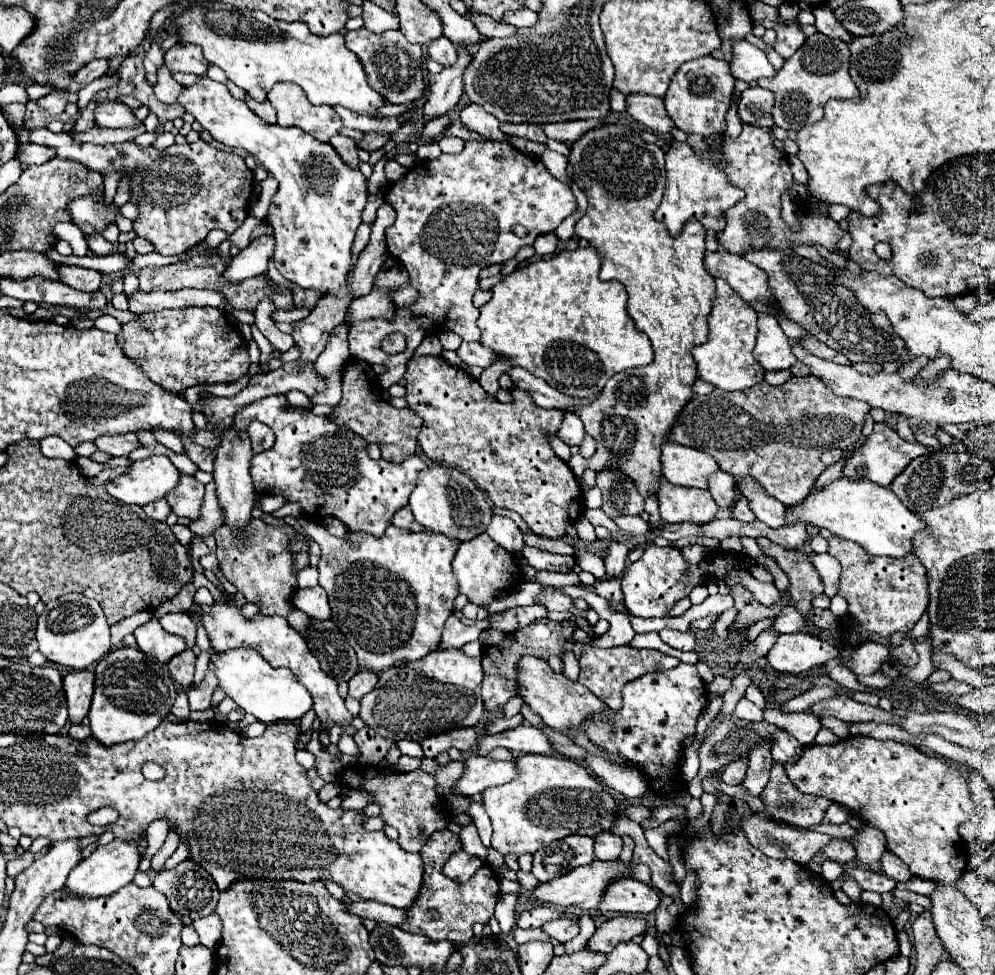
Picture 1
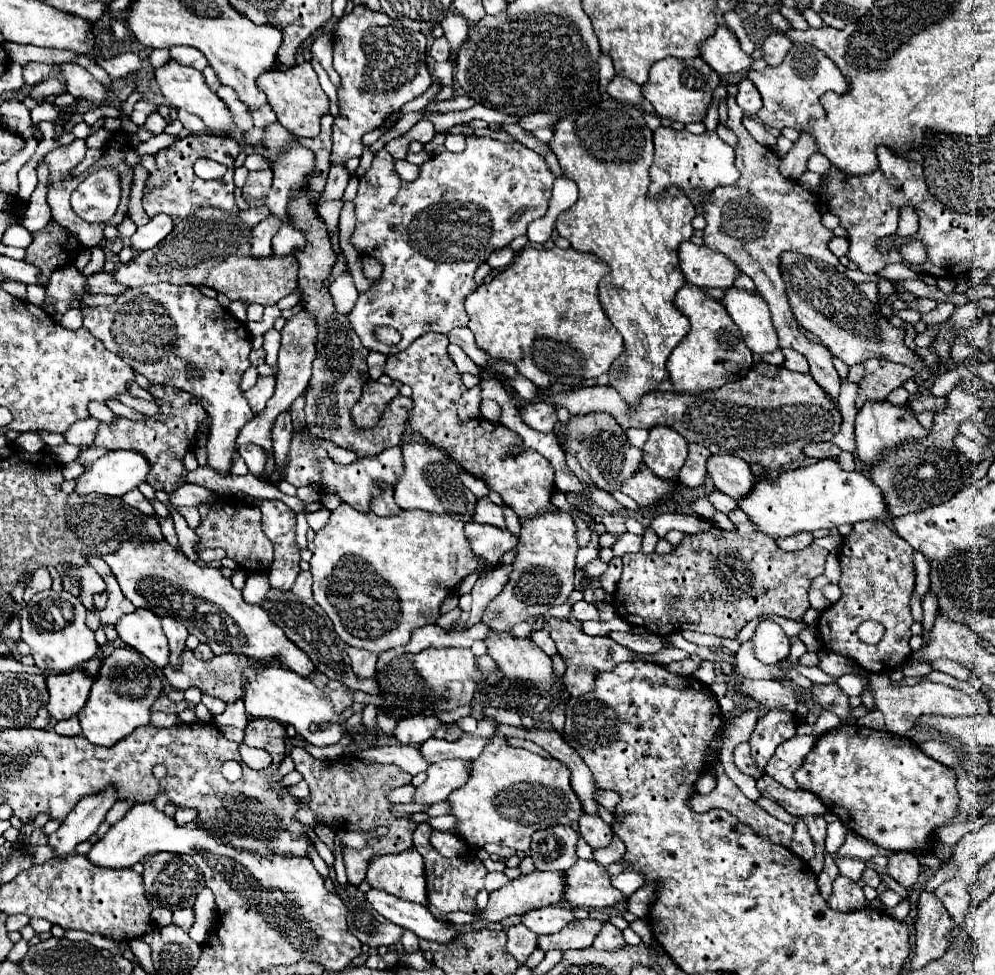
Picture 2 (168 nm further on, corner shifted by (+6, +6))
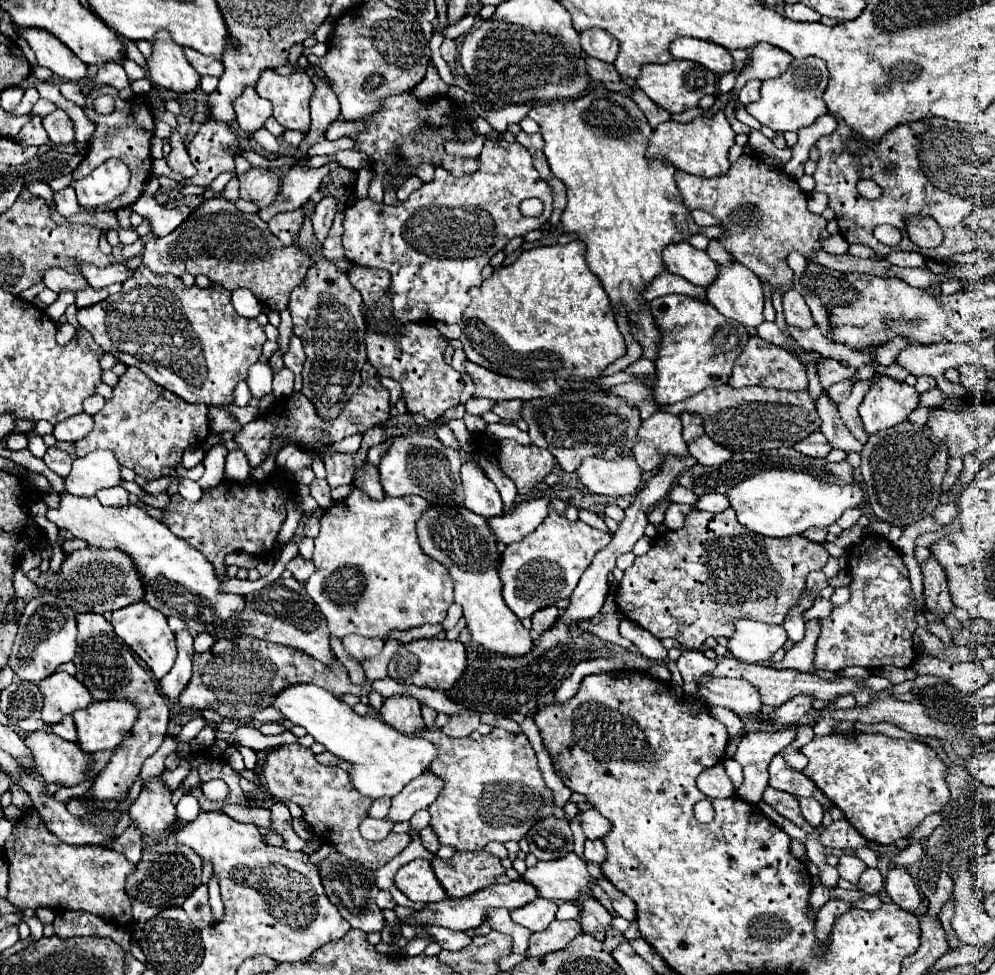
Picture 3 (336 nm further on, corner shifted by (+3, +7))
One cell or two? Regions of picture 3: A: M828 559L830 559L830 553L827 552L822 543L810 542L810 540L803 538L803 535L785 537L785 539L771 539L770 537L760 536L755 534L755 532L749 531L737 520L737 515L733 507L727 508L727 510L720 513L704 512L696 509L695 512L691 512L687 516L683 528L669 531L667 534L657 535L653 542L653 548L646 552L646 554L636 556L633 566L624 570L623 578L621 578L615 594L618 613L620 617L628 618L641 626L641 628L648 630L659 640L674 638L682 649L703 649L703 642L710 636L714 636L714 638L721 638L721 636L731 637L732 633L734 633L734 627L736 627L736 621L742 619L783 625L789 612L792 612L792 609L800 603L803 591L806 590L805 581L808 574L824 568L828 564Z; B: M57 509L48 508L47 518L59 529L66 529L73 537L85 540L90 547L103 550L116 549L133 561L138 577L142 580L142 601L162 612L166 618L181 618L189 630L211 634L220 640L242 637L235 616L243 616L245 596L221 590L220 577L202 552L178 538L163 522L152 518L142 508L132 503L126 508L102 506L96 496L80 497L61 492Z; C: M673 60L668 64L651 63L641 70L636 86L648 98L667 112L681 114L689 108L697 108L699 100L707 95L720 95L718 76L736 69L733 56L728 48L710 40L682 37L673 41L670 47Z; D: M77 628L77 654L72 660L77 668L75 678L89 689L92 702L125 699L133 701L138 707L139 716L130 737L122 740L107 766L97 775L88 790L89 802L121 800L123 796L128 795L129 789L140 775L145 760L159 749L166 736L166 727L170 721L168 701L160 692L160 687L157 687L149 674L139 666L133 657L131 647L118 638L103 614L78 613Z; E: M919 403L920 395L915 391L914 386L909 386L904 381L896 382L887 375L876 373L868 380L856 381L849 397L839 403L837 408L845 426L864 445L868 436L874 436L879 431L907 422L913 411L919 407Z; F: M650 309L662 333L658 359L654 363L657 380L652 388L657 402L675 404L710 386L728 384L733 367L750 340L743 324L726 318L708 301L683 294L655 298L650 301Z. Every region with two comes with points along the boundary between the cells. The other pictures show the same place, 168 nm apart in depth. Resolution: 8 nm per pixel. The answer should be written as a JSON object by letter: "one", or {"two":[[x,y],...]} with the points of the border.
{"A":"one","B":"one","C":{"two":[[674,59],[697,61],[717,76]]},"D":"one","E":{"two":[[880,375],[866,391],[857,408],[861,426],[868,435]]},"F":"one"}

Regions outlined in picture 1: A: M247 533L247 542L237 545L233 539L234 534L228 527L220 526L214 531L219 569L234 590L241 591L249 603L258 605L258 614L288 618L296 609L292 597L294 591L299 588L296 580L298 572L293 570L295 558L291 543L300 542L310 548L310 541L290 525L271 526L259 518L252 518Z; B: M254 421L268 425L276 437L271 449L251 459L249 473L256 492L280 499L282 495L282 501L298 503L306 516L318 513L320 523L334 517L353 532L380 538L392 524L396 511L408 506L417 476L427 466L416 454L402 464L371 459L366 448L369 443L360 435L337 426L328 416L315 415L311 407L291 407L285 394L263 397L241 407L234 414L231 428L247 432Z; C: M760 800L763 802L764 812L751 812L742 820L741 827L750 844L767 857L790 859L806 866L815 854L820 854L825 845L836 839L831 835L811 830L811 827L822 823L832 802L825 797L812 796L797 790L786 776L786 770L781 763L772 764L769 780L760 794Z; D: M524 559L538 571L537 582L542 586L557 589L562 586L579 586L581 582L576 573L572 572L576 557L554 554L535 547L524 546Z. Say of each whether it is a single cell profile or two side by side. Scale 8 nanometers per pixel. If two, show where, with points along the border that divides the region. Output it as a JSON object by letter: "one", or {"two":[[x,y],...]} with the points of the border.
{"A":"one","B":"one","C":{"two":[[761,813],[774,821],[810,830]]},"D":{"two":[[538,572],[541,570],[556,573],[572,572]]}}

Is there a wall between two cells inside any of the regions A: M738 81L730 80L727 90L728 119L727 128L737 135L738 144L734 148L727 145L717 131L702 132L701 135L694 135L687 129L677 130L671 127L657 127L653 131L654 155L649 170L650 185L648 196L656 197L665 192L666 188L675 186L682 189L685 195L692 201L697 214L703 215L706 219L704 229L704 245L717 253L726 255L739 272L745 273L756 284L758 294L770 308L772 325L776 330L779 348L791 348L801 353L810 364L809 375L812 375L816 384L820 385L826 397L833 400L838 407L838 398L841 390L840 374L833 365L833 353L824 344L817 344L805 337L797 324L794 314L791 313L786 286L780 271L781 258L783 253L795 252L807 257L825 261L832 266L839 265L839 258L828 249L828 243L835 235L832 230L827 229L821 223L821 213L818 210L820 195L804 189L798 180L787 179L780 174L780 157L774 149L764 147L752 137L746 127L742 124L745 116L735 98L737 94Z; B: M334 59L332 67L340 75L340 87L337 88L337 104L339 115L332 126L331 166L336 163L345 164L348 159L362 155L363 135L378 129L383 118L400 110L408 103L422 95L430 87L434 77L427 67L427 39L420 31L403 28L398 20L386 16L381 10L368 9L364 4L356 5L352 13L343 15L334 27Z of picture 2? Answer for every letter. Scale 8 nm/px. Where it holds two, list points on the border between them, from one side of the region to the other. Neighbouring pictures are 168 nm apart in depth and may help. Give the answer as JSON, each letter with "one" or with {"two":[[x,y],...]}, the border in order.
{"A":{"two":[[733,148],[734,163],[739,176],[734,183],[712,188],[700,200],[703,214]]},"B":"one"}

